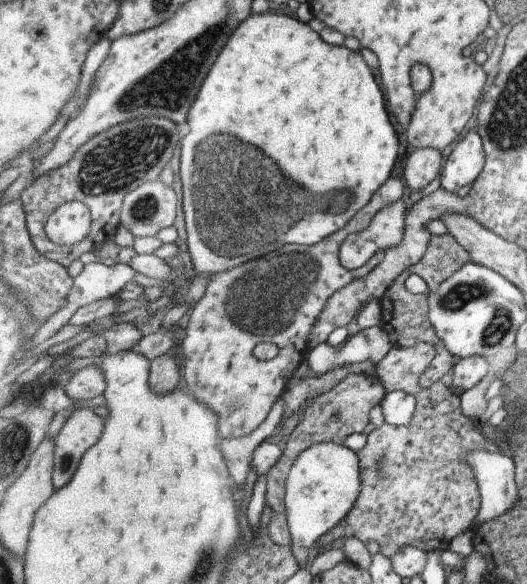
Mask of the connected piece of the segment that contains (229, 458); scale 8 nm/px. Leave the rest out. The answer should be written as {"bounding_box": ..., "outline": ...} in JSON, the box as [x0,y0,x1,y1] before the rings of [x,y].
{"bounding_box":[223,397,285,486],"outline":[[[281,397],[272,408],[271,414],[264,420],[262,426],[257,427],[250,435],[243,438],[223,439],[224,441],[224,459],[231,473],[232,481],[244,486],[250,466],[253,465],[253,455],[255,449],[260,446],[270,435],[272,435],[278,424],[282,423],[285,410],[285,399]]]}

